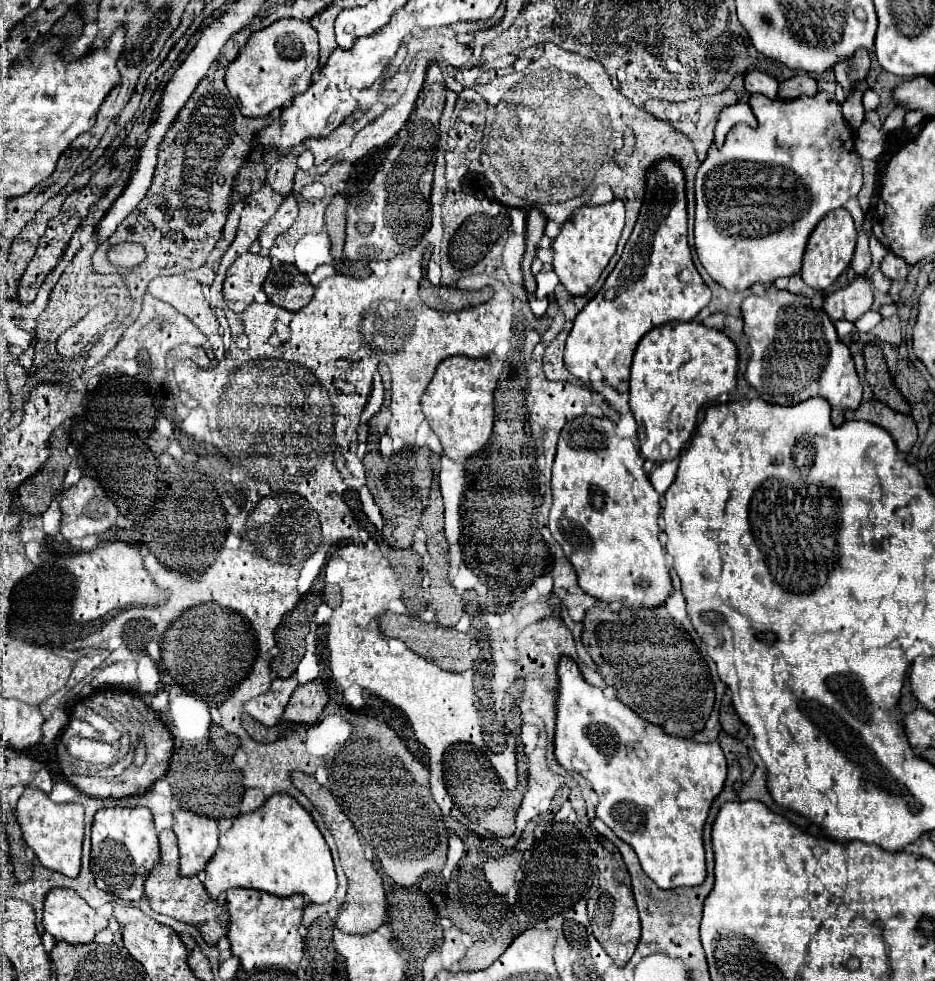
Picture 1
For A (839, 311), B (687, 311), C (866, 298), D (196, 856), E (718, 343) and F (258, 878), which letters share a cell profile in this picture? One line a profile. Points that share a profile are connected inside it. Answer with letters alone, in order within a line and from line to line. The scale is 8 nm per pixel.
A C
B
D
E
F

